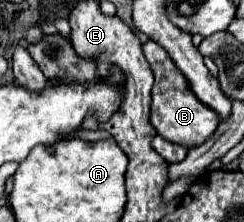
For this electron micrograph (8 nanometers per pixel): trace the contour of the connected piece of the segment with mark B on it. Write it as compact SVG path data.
M148 40L142 44L142 50L144 50L144 56L156 76L156 84L152 88L152 126L156 128L156 132L162 138L166 138L174 144L180 144L188 150L204 144L220 126L220 116L210 106L202 104L196 98L188 80L176 68L172 58L160 44L156 44L154 40Z

